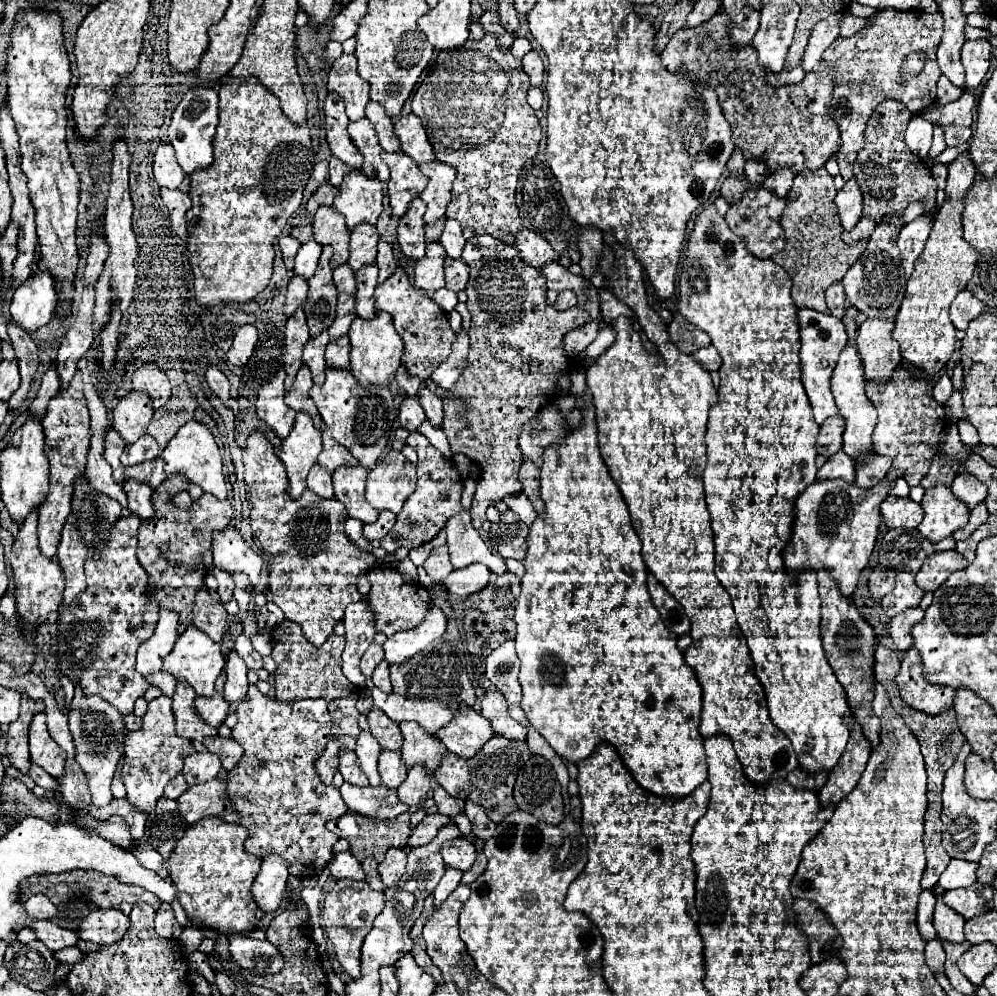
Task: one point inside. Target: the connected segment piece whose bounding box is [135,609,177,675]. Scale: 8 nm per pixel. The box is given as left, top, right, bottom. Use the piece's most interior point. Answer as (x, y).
(150, 654)

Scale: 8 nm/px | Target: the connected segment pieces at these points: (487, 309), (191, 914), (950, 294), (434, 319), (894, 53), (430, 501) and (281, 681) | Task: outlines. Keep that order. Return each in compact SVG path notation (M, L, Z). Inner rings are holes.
M475 235L465 243L461 259L469 265L469 281L467 281L467 309L473 317L469 339L471 349L467 355L467 367L457 379L457 383L449 389L455 395L467 399L467 407L447 399L445 401L445 419L443 419L443 431L449 437L451 451L463 453L471 461L475 461L483 477L477 481L477 491L471 505L471 517L475 529L481 529L485 523L485 509L491 505L497 505L503 501L505 495L513 495L521 491L521 481L517 477L519 467L523 463L523 455L519 453L519 429L523 429L523 423L529 421L529 417L535 417L535 413L545 403L553 403L557 399L557 381L559 375L569 375L571 369L577 367L577 363L567 355L563 349L565 335L575 329L577 325L585 325L589 319L589 313L575 305L567 311L557 311L555 307L547 305L547 285L545 277L539 269L529 267L519 257L519 251L513 249L513 245L503 245L499 239L491 235Z
M205 817L191 825L169 857L169 877L179 891L179 903L189 921L205 923L223 935L247 933L255 929L259 909L251 897L251 885L259 873L261 861L243 847L247 829L237 823L225 823L219 817Z
M963 153L949 163L945 205L939 209L931 227L931 235L925 243L925 249L915 261L915 271L907 283L903 303L895 317L893 339L899 343L901 357L929 375L939 373L953 355L957 329L949 319L949 305L957 295L957 291L967 287L967 281L971 279L975 263L979 259L979 253L963 239L963 227L961 227L961 213L965 209L967 189L973 183L975 183L975 165L967 157L967 153Z
M397 269L391 279L377 285L375 289L375 309L385 311L393 317L395 329L403 339L403 357L401 363L407 369L409 377L419 377L423 383L431 377L431 373L449 357L451 345L455 343L455 333L449 327L447 315L431 301L431 297L423 291L417 291L403 269Z
M879 9L869 17L869 23L851 37L837 37L823 53L823 63L833 67L833 101L829 115L841 131L841 147L835 153L841 177L849 181L853 177L853 161L863 149L863 131L873 109L885 99L899 99L911 113L919 113L935 103L937 79L941 75L935 61L935 51L943 35L943 15L925 13L921 9L897 11ZM911 53L925 55L923 73L907 79L901 75L901 65Z
M411 433L407 437L407 445L411 445L419 455L417 461L419 479L417 479L417 489L407 497L401 513L397 515L397 523L391 527L387 537L381 539L381 547L389 553L393 553L399 547L413 549L423 543L429 543L437 535L437 531L445 525L445 521L461 511L463 483L455 463L451 459L445 459L441 451L435 449L421 433Z
M281 621L273 633L273 661L277 663L277 669L273 673L273 681L275 681L275 697L287 703L305 699L305 697L323 697L329 705L329 713L331 713L331 741L327 743L327 749L317 757L315 761L315 769L319 773L319 777L323 779L325 785L331 785L331 779L337 771L337 753L341 749L355 749L355 741L361 733L357 719L359 719L359 711L355 707L361 691L355 689L355 685L351 685L347 681L347 677L341 671L341 651L345 645L345 639L331 633L329 639L323 643L323 647L315 647L311 645L299 625L291 623L291 621Z

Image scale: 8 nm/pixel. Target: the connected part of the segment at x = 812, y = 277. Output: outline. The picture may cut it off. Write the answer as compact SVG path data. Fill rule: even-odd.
M825 167L799 173L793 181L793 187L787 195L787 205L783 209L783 215L781 215L781 227L785 229L787 243L785 243L783 251L779 251L771 257L777 265L781 265L789 273L789 277L793 281L791 297L793 297L795 305L797 307L811 307L811 309L817 309L821 313L829 311L825 305L827 287L833 283L839 283L843 279L843 275L847 273L847 269L861 257L863 249L867 247L867 241L859 241L857 245L845 245L841 239L841 233L837 233L837 225L841 225L841 221L837 217L837 209L835 209L835 201L833 201L835 193L837 193L837 189L833 185L833 177L827 173Z

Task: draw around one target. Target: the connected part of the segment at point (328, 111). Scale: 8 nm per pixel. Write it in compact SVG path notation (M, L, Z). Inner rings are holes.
M329 93L323 109L325 109L327 143L331 147L331 153L339 161L349 165L351 169L361 169L363 155L357 151L357 147L353 145L353 141L351 141L351 137L347 133L349 119L347 119L347 113L345 113L343 99L337 93Z

